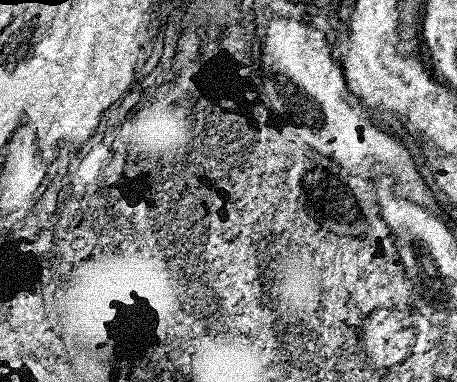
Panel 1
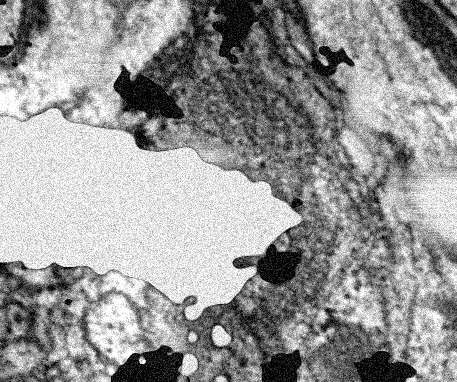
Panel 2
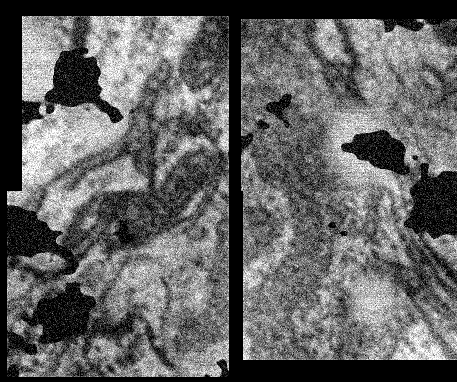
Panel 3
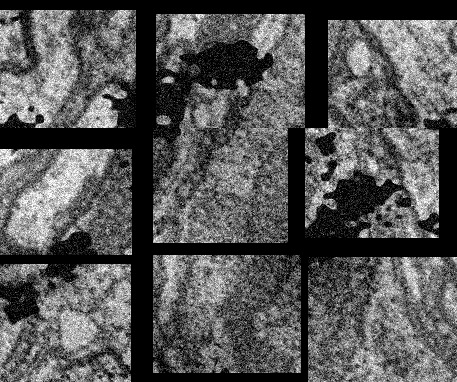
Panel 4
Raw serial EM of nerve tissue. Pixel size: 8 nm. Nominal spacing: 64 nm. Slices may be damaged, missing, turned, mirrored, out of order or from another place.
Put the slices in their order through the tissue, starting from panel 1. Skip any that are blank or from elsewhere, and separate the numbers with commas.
1, 2, 3, 4

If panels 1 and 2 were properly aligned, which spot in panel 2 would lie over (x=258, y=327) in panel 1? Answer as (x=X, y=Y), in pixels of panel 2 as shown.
(x=238, y=311)

